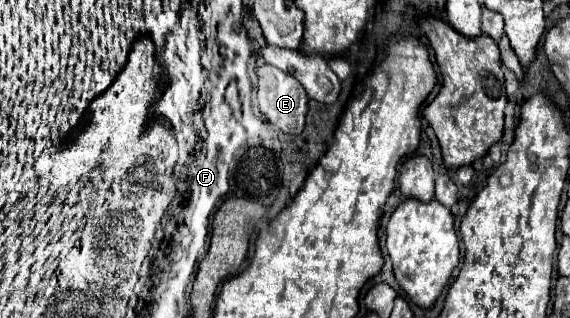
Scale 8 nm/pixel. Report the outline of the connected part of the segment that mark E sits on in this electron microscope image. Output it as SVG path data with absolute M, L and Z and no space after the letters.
M263 64L257 70L257 74L259 74L259 94L257 94L257 98L259 98L261 114L285 134L301 134L303 128L305 128L305 116L309 112L309 98L307 98L305 88L291 74L283 72L275 66L269 66L269 64Z

